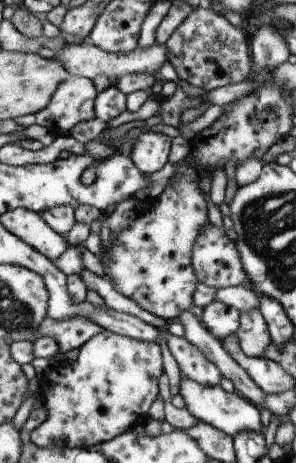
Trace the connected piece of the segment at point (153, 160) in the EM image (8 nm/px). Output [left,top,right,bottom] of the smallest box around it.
[130,131,171,174]

